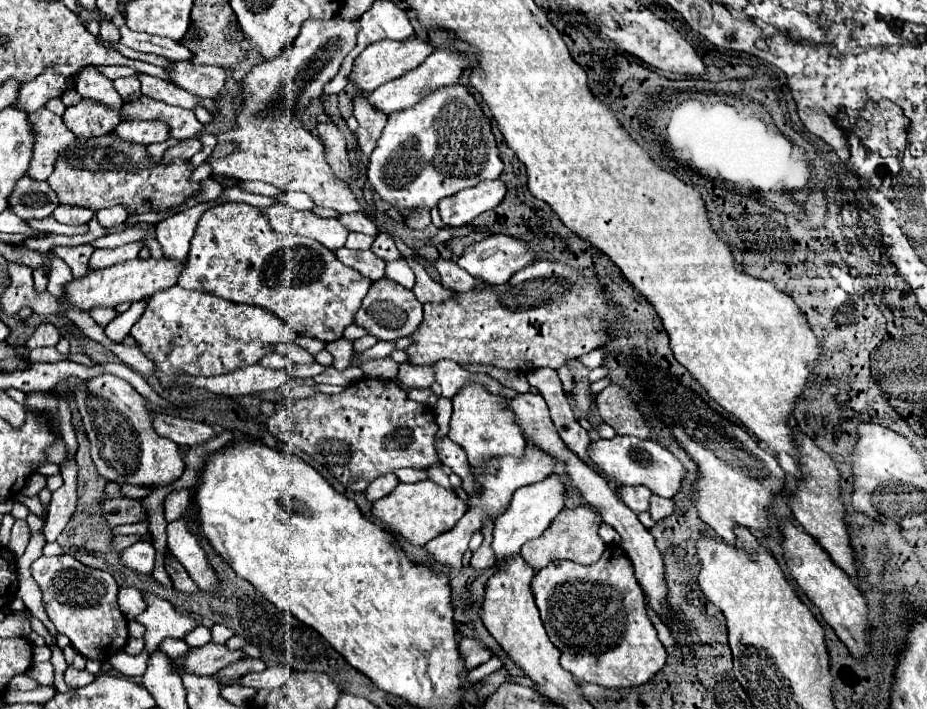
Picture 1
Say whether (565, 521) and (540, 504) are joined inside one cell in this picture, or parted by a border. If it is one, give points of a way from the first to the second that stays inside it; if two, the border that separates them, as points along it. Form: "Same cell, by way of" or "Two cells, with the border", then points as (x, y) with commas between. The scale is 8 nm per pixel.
Two cells, with the border (520, 553), (521, 547), (527, 541), (540, 537), (549, 528), (553, 519), (568, 506)

